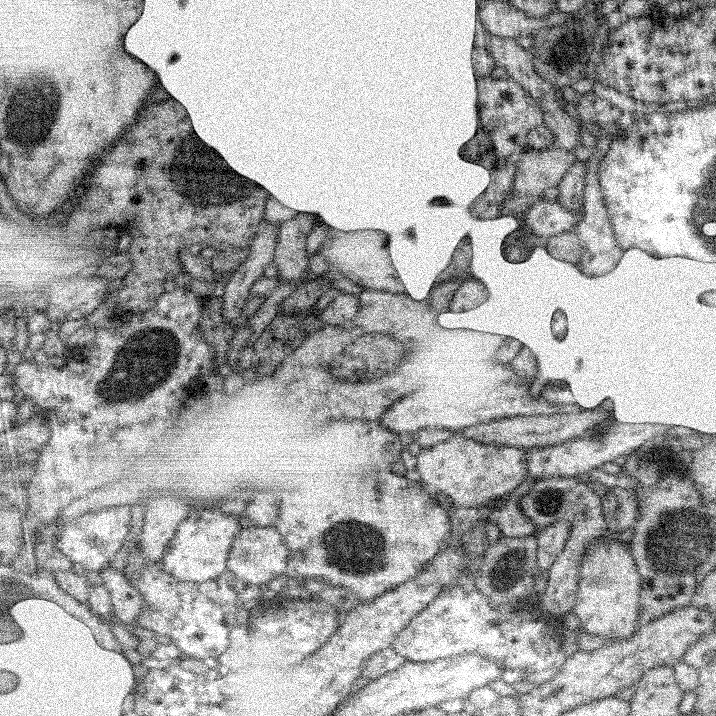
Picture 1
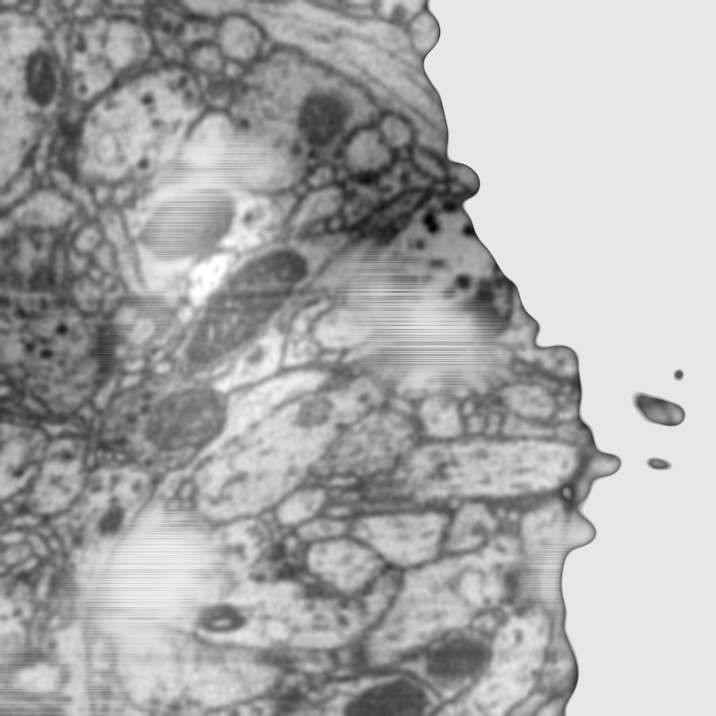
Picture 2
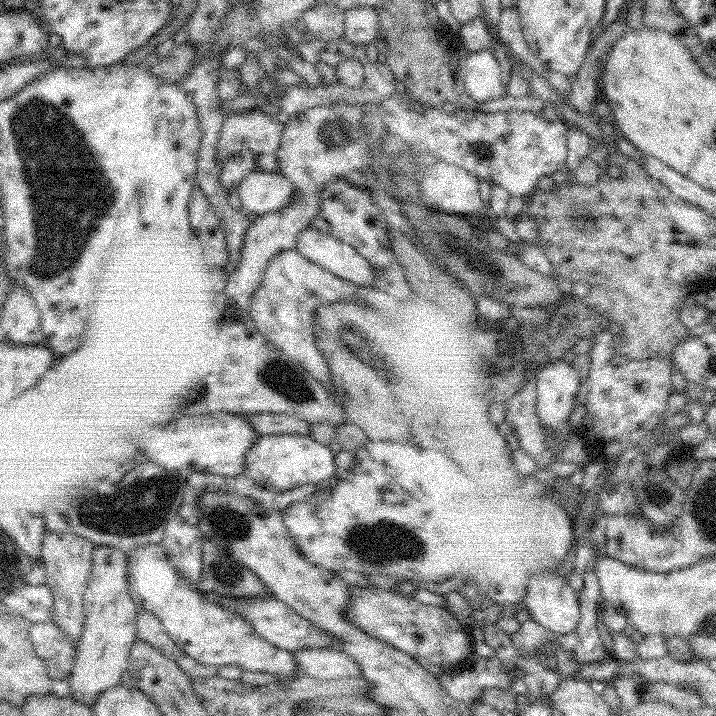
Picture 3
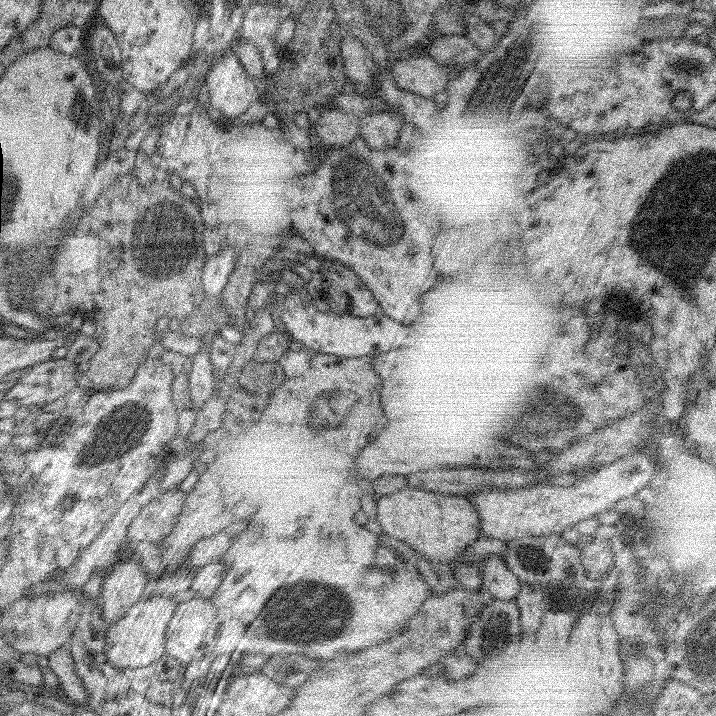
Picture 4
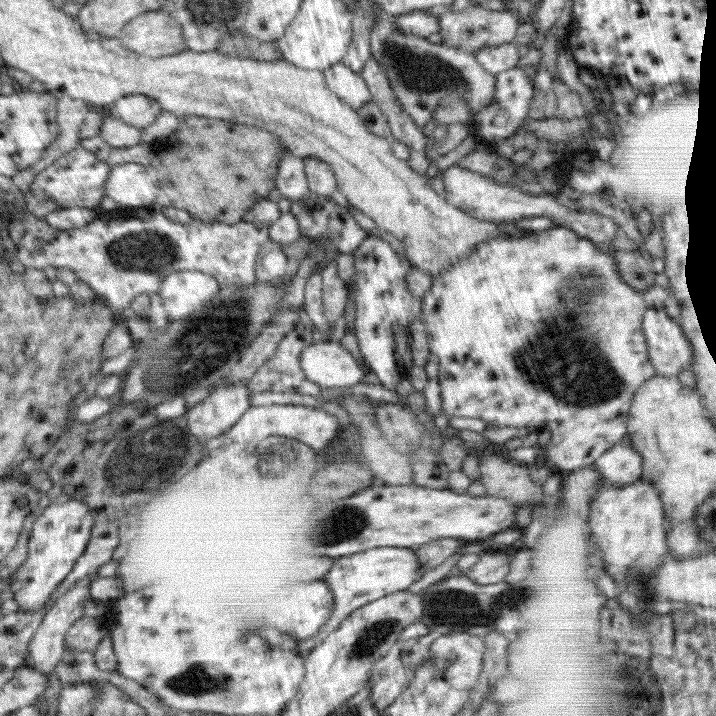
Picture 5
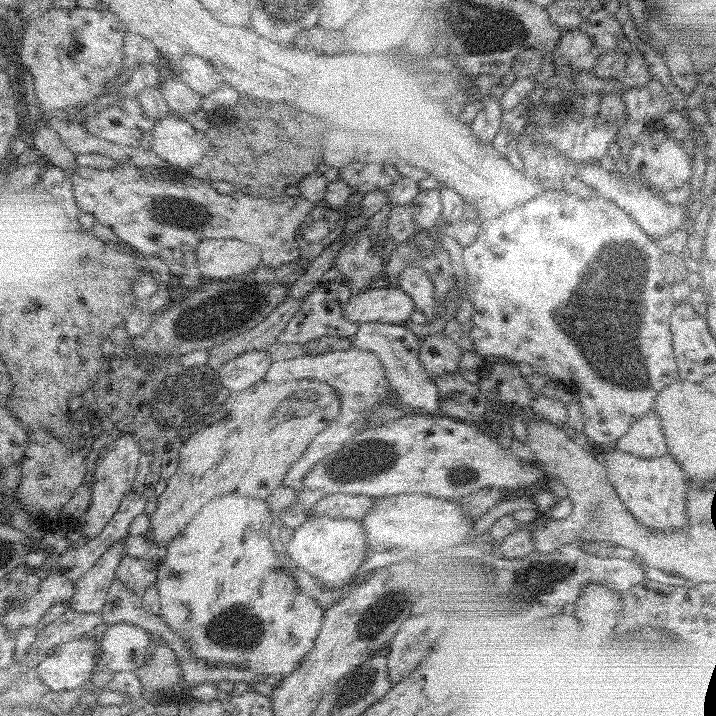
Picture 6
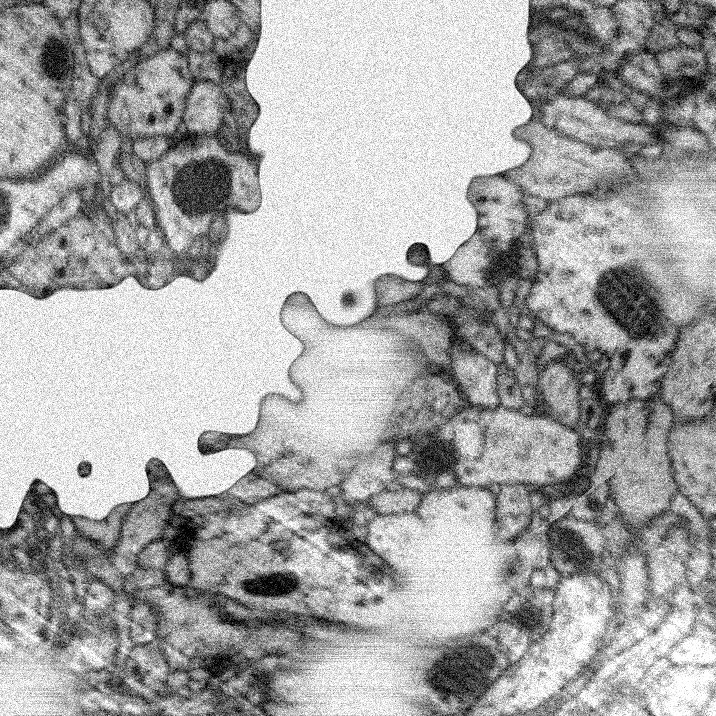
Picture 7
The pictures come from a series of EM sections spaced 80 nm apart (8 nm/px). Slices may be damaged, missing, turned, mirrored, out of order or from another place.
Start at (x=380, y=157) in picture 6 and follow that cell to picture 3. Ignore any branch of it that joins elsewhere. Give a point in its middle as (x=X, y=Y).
(x=326, y=23)

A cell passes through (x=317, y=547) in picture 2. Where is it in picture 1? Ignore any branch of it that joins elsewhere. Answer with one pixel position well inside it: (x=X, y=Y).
(x=473, y=474)

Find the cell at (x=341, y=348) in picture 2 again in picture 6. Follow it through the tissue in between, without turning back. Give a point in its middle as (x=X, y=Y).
(x=370, y=307)

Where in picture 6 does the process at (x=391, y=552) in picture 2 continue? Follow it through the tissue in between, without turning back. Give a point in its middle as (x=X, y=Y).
(x=404, y=527)

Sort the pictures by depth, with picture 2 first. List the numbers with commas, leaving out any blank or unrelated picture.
2, 7, 5, 6, 3, 4, 1

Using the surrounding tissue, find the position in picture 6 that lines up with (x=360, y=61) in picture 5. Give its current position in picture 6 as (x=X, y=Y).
(x=429, y=38)

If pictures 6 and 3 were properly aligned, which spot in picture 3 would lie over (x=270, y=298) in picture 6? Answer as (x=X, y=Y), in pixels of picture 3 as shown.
(x=411, y=224)

